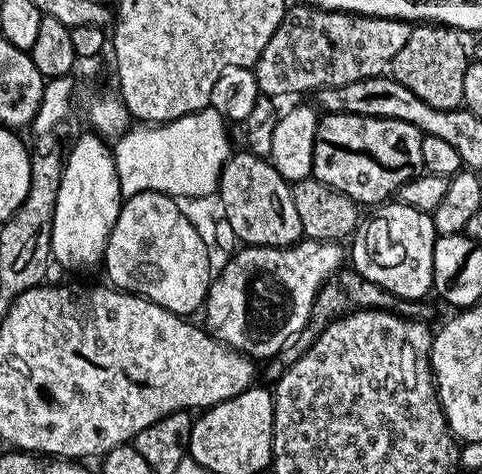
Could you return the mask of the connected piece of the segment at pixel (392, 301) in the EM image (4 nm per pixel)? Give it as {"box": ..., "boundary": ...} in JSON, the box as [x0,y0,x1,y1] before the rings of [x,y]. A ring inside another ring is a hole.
{"box":[263,266,433,382],"boundary":[[[342,266],[330,274],[317,291],[317,297],[311,306],[311,314],[307,318],[303,330],[299,330],[299,334],[294,336],[292,341],[286,344],[280,352],[264,361],[263,376],[266,376],[270,382],[281,380],[286,370],[295,366],[295,362],[299,362],[299,358],[303,358],[303,354],[307,354],[307,350],[311,350],[311,346],[315,346],[319,334],[323,334],[323,330],[327,330],[327,326],[331,326],[331,322],[335,322],[341,316],[347,316],[351,312],[362,312],[368,308],[384,308],[387,312],[395,312],[397,315],[407,316],[411,320],[429,322],[432,321],[433,316],[433,308],[429,303],[428,299],[402,300],[395,293],[388,292],[383,286],[363,278],[363,274],[356,272],[352,266]]]}

